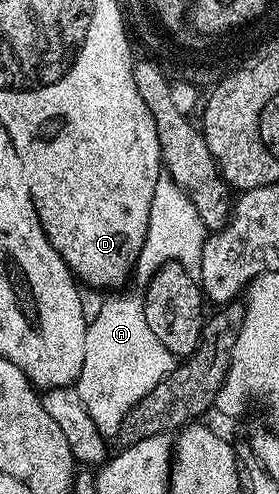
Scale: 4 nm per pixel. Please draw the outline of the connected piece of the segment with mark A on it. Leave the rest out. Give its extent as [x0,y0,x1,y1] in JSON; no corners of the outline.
[74,293,174,436]

